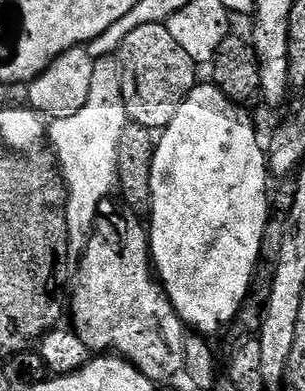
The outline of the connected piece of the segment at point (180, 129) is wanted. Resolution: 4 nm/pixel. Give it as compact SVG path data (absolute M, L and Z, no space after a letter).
M198 85L193 88L183 105L179 105L179 113L160 132L153 148L153 164L151 165L151 193L152 202L147 212L147 234L149 236L149 257L153 270L165 290L165 296L177 311L178 317L186 328L200 333L206 337L213 337L220 327L232 324L237 318L238 311L245 304L245 298L253 284L254 274L261 259L261 242L263 241L263 229L268 221L271 208L269 208L269 195L265 192L265 186L271 182L271 176L267 170L267 151L264 146L257 144L257 131L249 120L250 112L232 103L218 87L212 85Z

